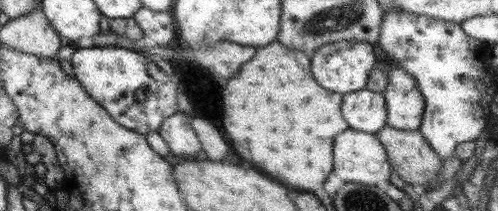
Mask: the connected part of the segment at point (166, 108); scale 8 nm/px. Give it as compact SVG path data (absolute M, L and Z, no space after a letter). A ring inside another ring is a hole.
M85 43L75 49L69 61L74 79L85 93L125 129L144 136L156 132L167 117L178 112L177 89L171 79L137 52L115 45L101 47Z

